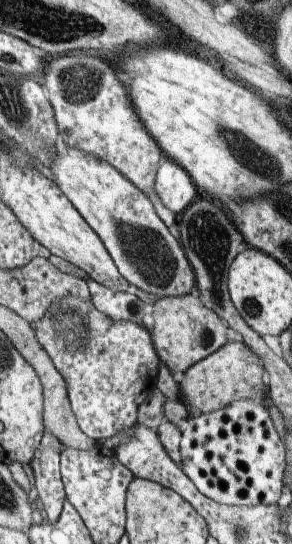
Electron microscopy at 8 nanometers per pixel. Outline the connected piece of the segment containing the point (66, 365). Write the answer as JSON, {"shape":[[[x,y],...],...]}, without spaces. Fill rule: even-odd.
{"shape":[[[77,297],[60,299],[40,322],[42,324],[39,328],[37,324],[35,331],[39,344],[63,376],[72,411],[81,430],[99,443],[119,430],[135,426],[139,405],[145,402],[149,389],[154,385],[161,363],[150,332],[131,321],[111,320],[99,312],[91,301],[88,303]]]}

